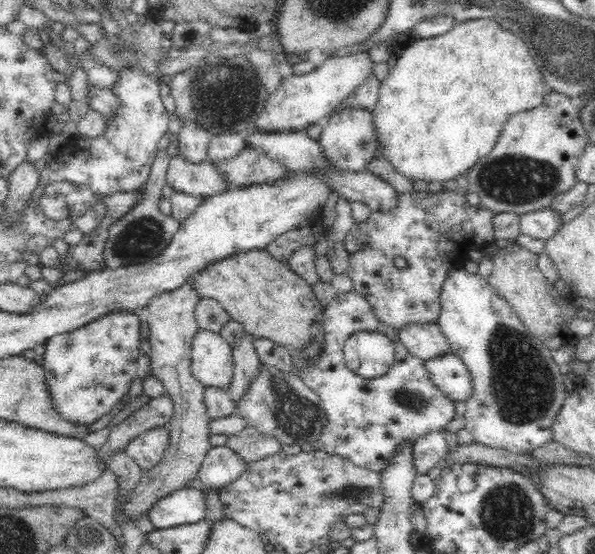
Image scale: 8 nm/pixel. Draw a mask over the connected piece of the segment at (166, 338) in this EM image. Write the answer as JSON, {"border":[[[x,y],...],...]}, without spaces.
{"border":[[[186,282],[176,290],[156,295],[145,306],[151,342],[148,355],[153,375],[160,379],[165,393],[172,397],[175,405],[169,422],[169,445],[164,458],[154,468],[140,472],[140,482],[123,504],[124,514],[130,517],[130,521],[148,513],[152,504],[156,504],[162,496],[181,489],[188,480],[195,479],[204,457],[212,447],[208,442],[211,418],[204,404],[204,387],[191,371],[192,338],[199,329],[195,320],[195,306],[199,299],[194,287]]]}

